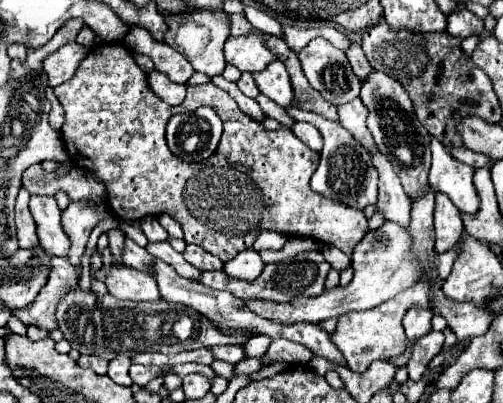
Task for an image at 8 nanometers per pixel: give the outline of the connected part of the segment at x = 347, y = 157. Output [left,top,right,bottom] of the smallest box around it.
[286,107,378,211]

